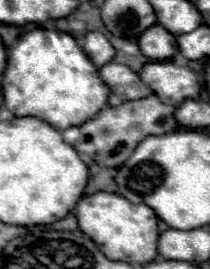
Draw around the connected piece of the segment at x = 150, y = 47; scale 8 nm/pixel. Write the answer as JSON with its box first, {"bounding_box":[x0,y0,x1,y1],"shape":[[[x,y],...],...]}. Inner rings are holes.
{"bounding_box":[139,23,177,61],"shape":[[[155,23],[153,27],[149,27],[149,31],[145,31],[139,37],[139,49],[145,57],[153,61],[165,61],[173,57],[177,51],[175,35],[171,35],[171,47],[169,47],[169,31],[165,31],[165,27]]]}

